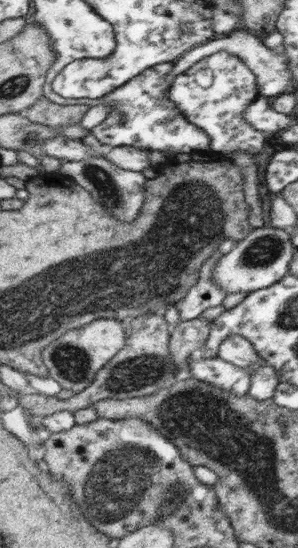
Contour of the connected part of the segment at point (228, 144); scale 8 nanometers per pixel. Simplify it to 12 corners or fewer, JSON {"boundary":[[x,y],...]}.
{"boundary":[[227,50],[175,76],[168,98],[210,151],[254,155],[255,75]]}

